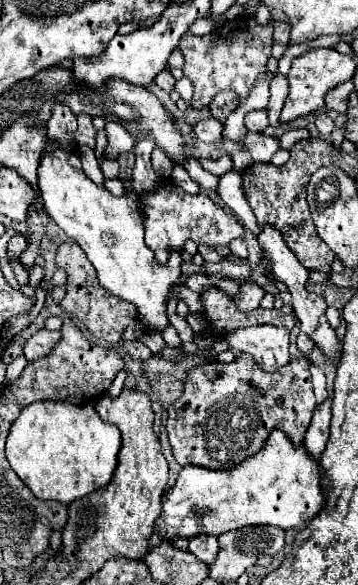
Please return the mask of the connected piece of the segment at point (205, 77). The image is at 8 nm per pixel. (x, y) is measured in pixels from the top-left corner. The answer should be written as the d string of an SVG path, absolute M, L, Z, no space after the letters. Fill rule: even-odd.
M242 18L238 20L238 24L228 22L226 26L216 28L206 36L194 36L190 32L182 36L182 42L178 44L178 48L184 54L182 70L184 70L184 76L190 78L194 86L194 96L190 106L196 112L206 112L214 96L224 90L234 90L238 94L240 104L244 102L244 98L248 98L258 78L264 76L266 72L266 62L272 50L272 26L274 26L274 20L262 26L258 24L256 18L254 18L254 24L252 20Z

